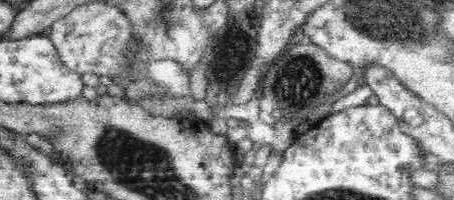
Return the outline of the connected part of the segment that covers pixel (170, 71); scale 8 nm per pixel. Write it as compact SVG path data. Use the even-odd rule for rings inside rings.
M159 60L147 66L147 75L155 83L159 83L163 89L169 91L170 96L181 98L192 94L190 76L184 74L184 70L175 60Z

